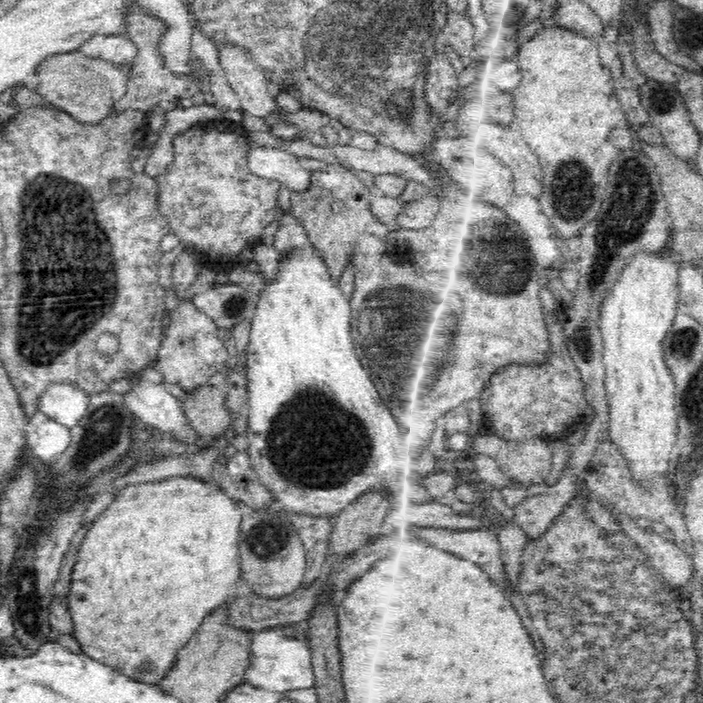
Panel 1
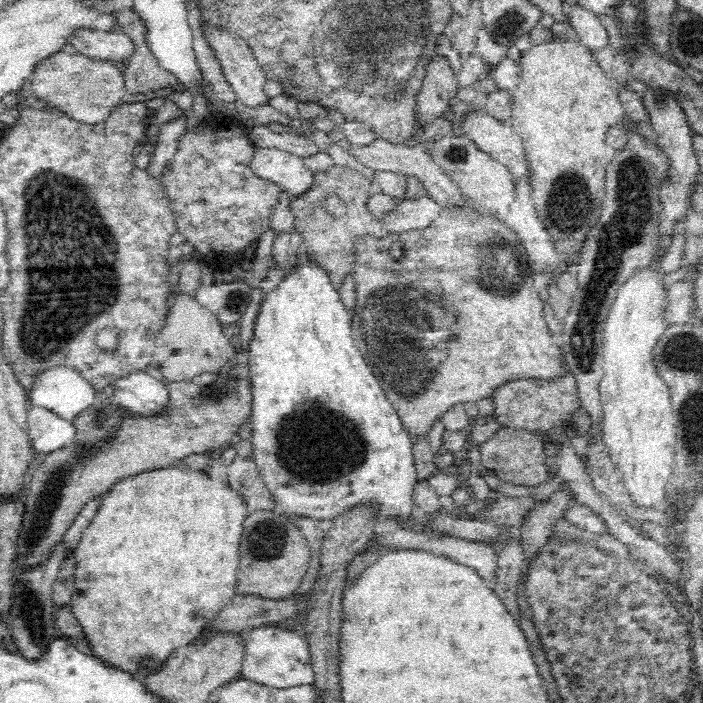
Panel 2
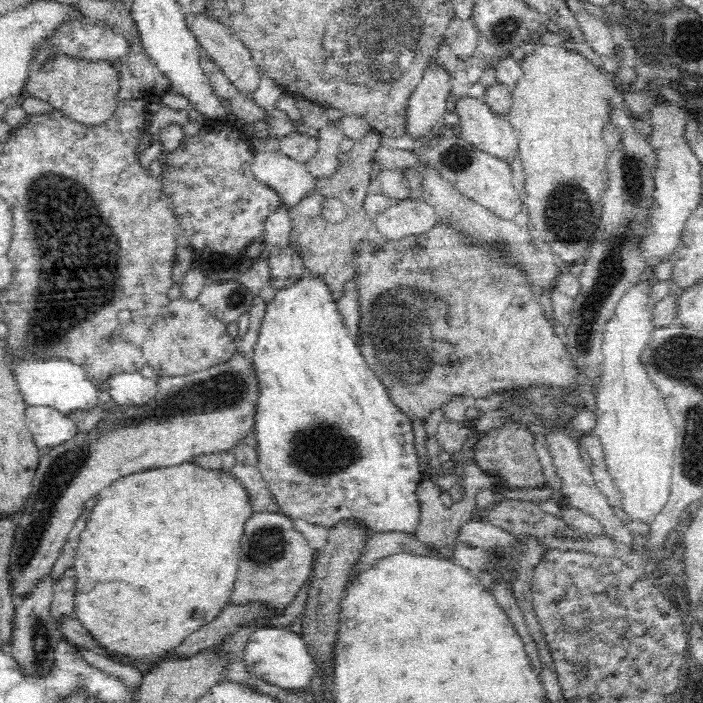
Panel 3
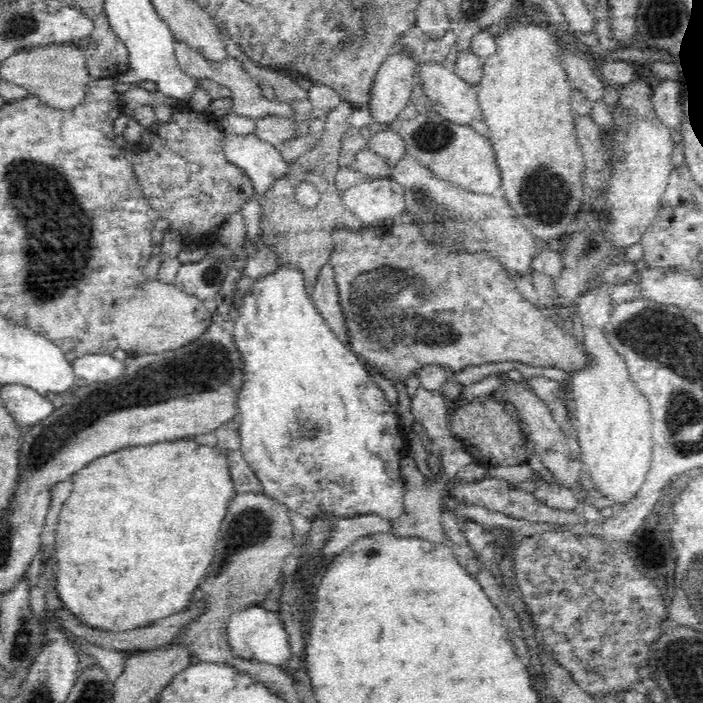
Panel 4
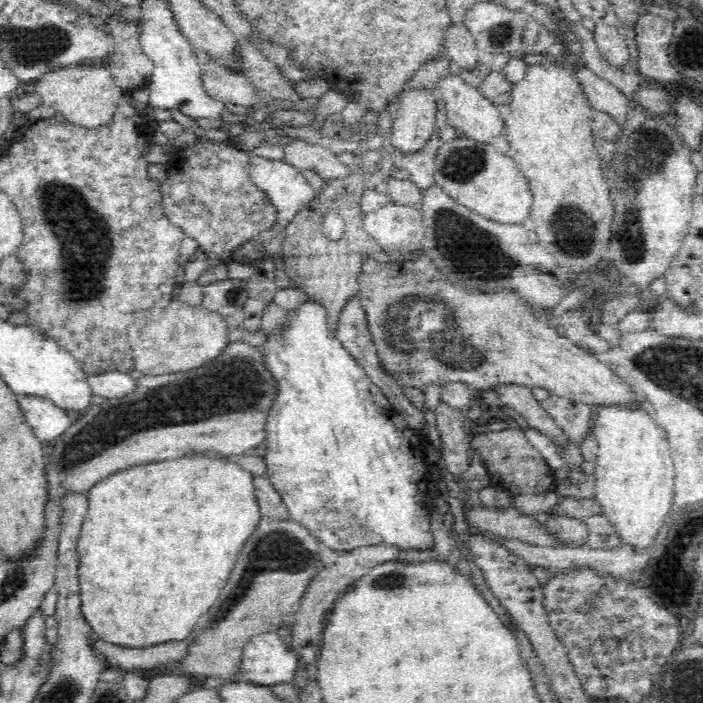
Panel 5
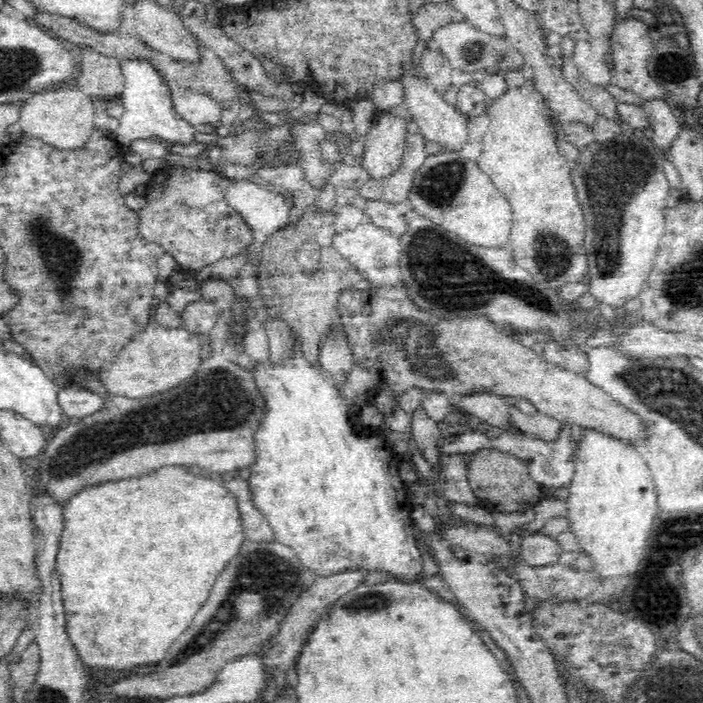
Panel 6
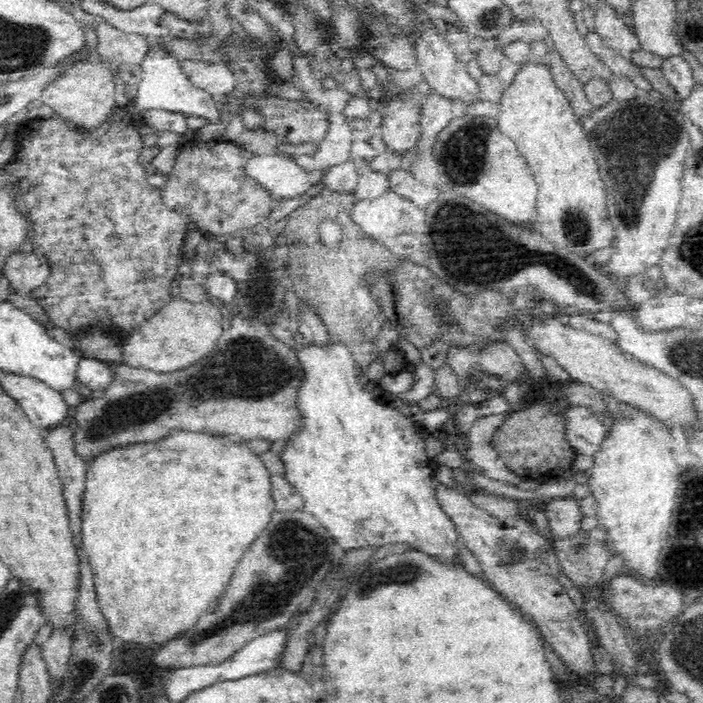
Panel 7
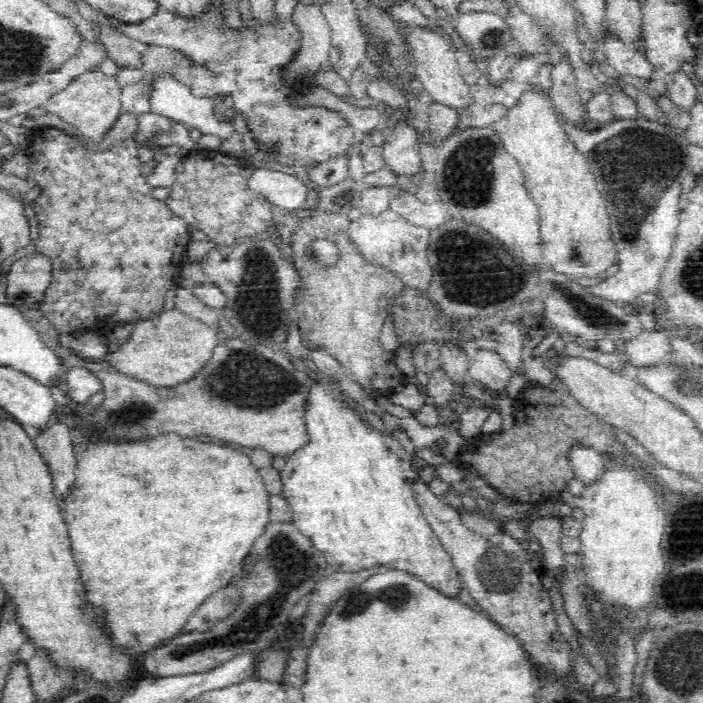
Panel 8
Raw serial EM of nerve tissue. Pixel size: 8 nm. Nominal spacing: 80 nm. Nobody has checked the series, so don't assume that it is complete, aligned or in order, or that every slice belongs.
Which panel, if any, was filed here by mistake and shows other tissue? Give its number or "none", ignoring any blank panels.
none

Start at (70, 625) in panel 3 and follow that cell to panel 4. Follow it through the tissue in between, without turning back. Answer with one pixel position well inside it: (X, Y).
(156, 636)

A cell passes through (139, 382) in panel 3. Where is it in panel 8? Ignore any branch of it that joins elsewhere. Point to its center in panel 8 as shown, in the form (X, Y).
(80, 384)

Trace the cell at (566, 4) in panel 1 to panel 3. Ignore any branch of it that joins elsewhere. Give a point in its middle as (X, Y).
(599, 35)

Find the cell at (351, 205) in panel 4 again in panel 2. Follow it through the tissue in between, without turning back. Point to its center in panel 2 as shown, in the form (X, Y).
(411, 214)

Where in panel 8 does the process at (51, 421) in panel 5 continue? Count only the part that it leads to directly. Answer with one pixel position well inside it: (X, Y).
(27, 400)

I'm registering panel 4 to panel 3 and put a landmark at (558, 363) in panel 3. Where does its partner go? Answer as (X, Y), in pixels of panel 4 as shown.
(535, 337)

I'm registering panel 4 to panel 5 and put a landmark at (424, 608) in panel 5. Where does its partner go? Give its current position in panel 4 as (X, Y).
(405, 584)

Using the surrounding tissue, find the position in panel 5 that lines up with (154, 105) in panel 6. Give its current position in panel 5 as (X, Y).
(179, 85)

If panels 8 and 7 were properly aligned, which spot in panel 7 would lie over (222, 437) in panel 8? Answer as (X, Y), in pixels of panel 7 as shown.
(228, 427)

